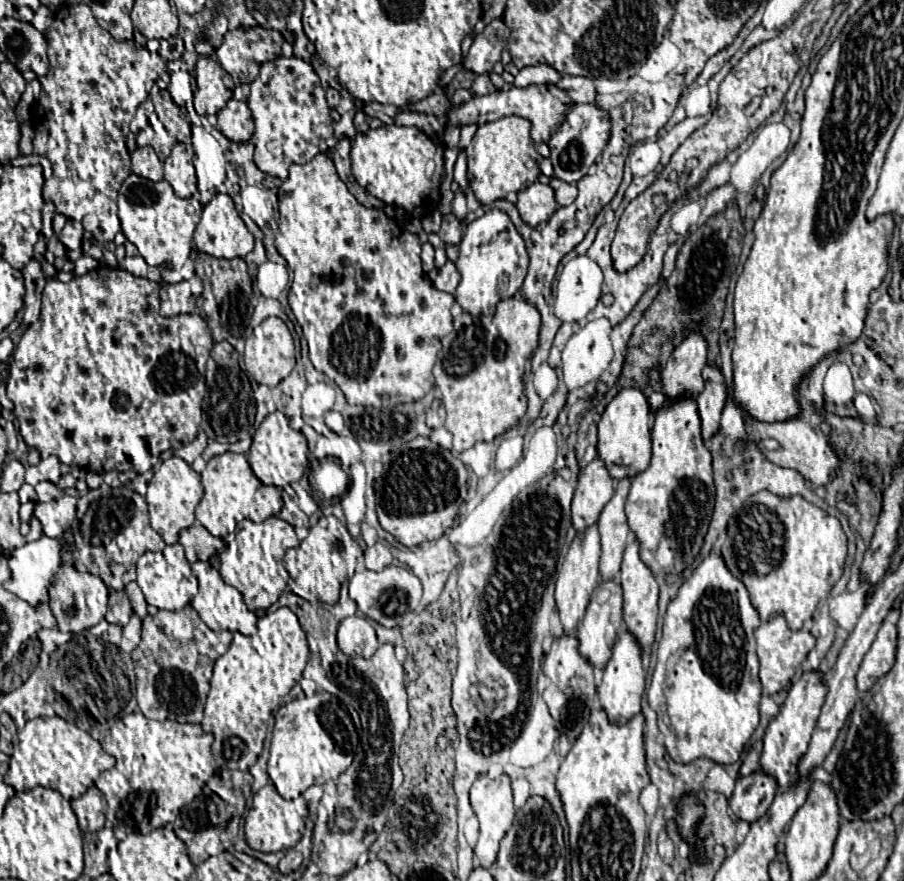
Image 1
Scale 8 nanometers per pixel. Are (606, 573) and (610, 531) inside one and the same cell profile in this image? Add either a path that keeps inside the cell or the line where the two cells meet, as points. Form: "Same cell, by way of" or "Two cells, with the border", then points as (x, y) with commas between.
Same cell, by way of (608, 552)

